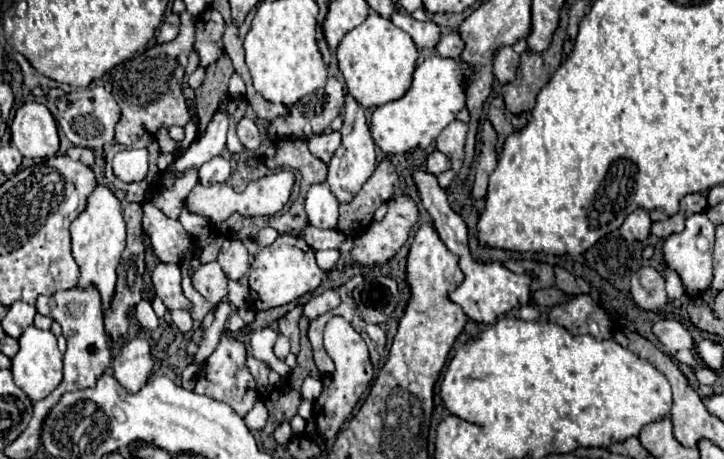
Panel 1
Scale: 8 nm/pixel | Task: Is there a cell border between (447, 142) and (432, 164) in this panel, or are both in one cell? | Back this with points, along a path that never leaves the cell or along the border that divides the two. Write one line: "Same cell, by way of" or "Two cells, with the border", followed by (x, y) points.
Two cells, with the border (436, 150), (444, 153), (444, 155), (446, 155), (446, 157), (448, 157), (448, 159), (450, 159), (451, 161), (451, 169), (448, 172), (436, 176)

